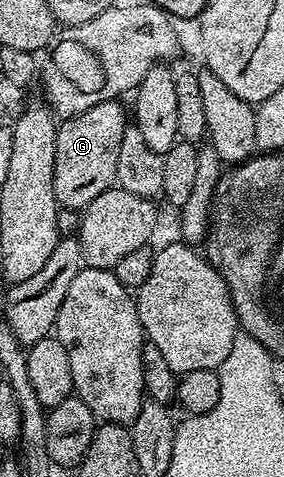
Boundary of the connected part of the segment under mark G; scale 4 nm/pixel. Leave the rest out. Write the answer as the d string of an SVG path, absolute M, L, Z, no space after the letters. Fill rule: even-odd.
M117 98L100 101L79 115L63 118L57 124L54 192L59 208L87 207L100 193L111 190L116 183L116 157L120 157L120 141L128 126L128 111Z

